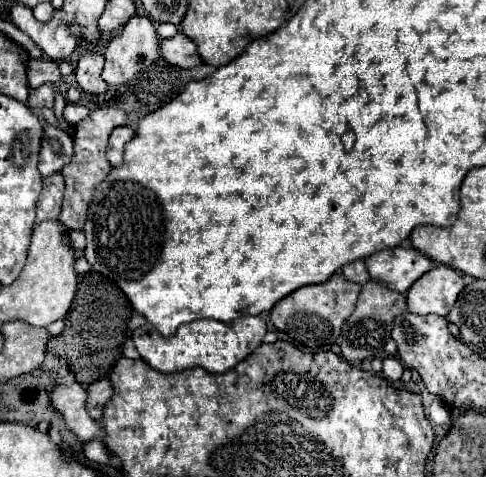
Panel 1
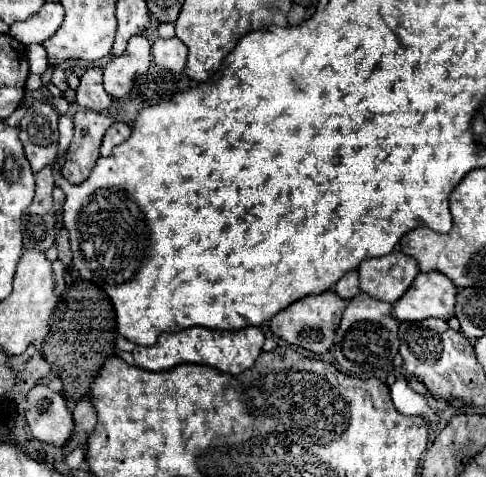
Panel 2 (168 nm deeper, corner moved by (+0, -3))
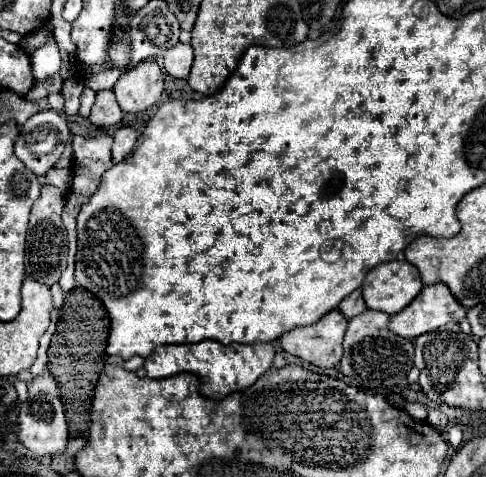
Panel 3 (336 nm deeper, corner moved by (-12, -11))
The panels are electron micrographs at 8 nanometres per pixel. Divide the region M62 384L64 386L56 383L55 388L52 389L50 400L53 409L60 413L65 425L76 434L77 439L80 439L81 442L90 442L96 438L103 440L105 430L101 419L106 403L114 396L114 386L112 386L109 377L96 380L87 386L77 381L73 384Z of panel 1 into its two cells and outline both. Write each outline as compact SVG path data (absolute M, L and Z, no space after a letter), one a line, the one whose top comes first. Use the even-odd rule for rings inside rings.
M109 377L96 380L87 385L87 410L94 420L101 421L106 403L114 396L114 386Z
M80 382L73 384L56 383L51 393L51 405L61 417L65 425L76 434L81 442L104 439L105 430L101 421L94 420L87 410L87 387Z

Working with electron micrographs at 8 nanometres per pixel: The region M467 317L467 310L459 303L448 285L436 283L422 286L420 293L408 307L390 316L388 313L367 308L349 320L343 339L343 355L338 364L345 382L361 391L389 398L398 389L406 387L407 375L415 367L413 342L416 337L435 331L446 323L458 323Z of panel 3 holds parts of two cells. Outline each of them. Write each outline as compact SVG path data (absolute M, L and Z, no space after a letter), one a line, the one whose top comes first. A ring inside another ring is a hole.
M436 283L422 286L408 307L391 316L388 328L404 339L415 340L423 333L435 331L446 323L458 323L467 317L448 285Z
M367 308L349 320L343 339L343 355L338 364L345 382L361 391L389 398L406 387L407 375L415 367L413 340L404 339L389 330L391 316L383 311Z

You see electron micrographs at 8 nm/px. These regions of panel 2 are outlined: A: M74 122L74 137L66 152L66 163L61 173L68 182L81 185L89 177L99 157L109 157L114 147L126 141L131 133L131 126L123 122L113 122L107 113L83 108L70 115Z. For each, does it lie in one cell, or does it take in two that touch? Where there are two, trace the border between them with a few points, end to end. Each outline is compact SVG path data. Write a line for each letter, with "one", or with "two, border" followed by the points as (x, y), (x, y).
A: two, border (112, 121), (100, 141), (101, 155)

